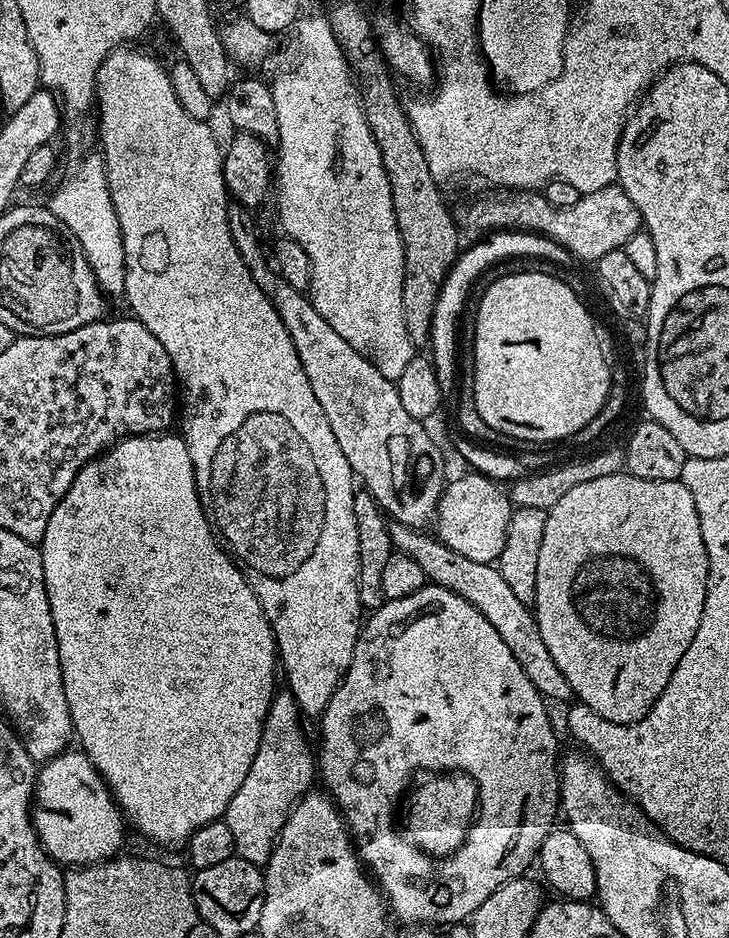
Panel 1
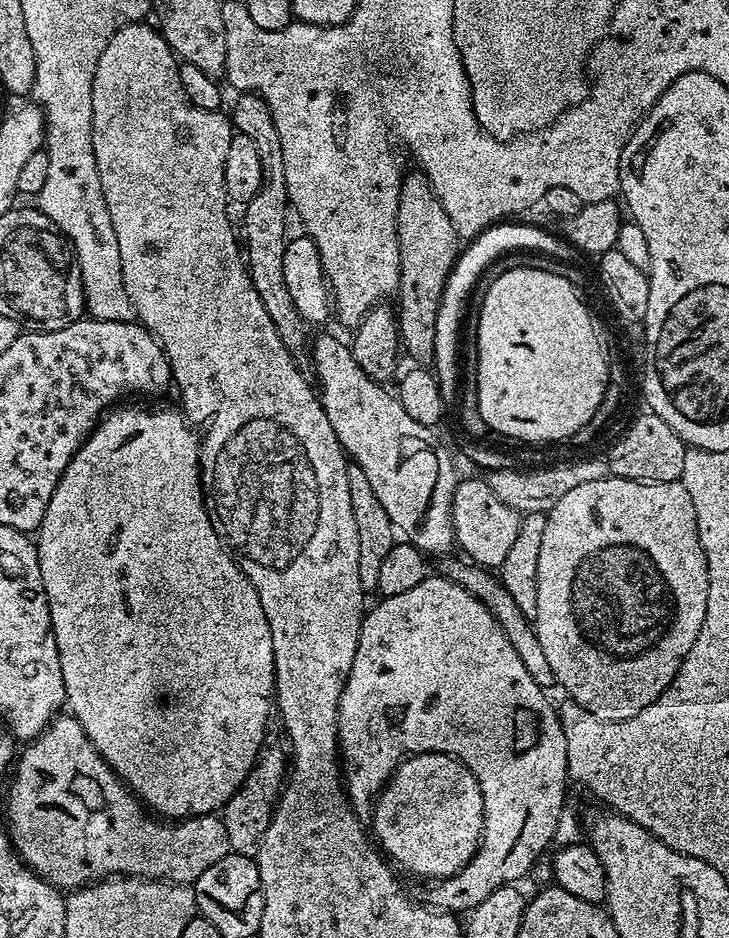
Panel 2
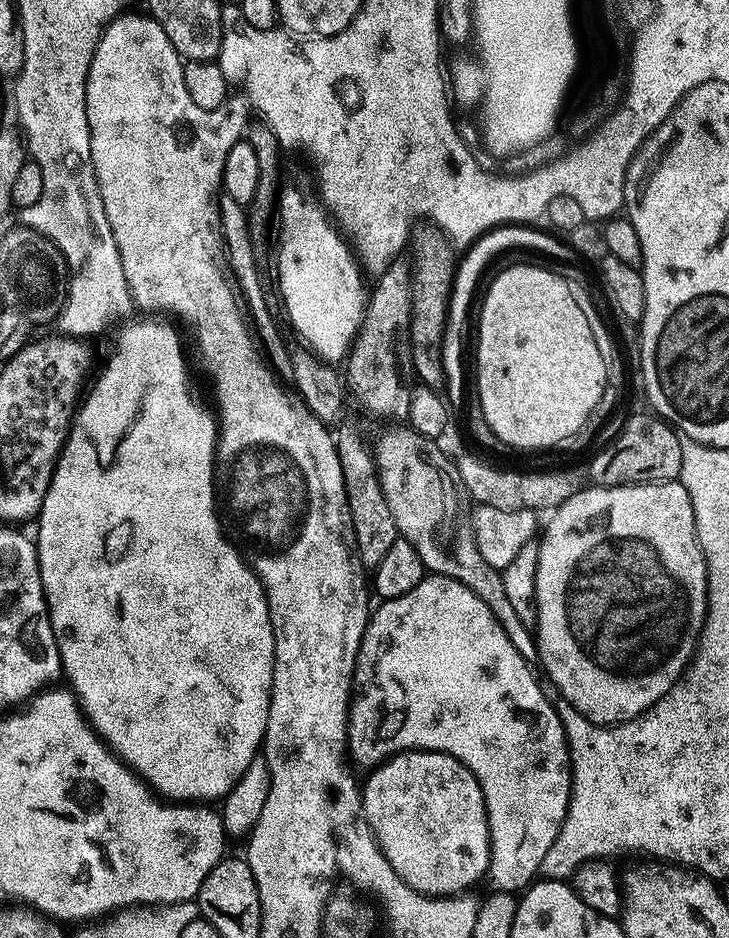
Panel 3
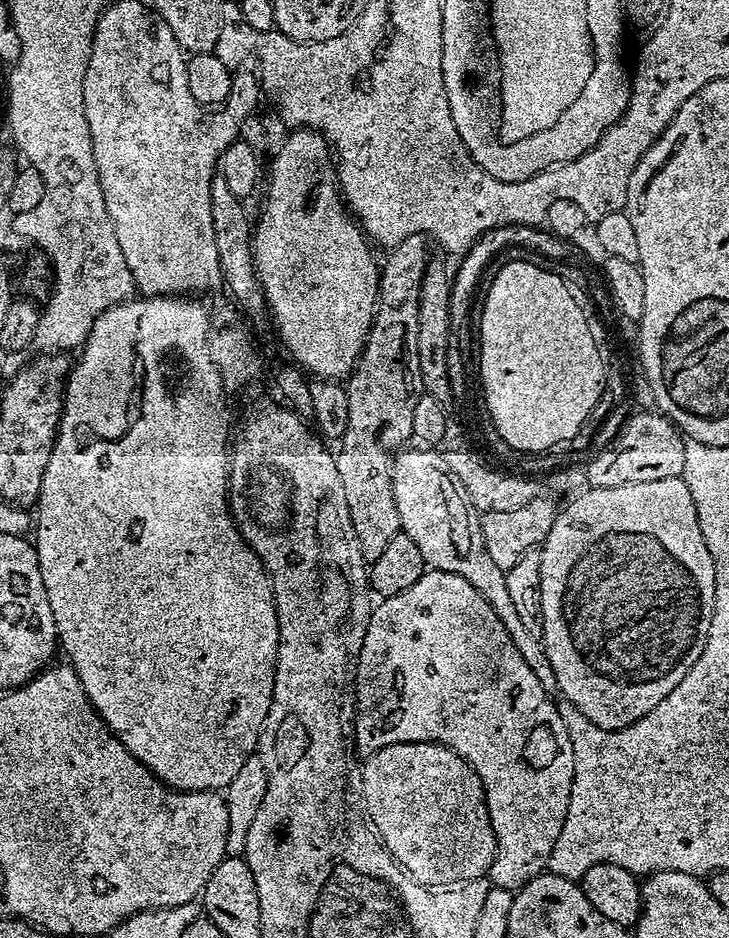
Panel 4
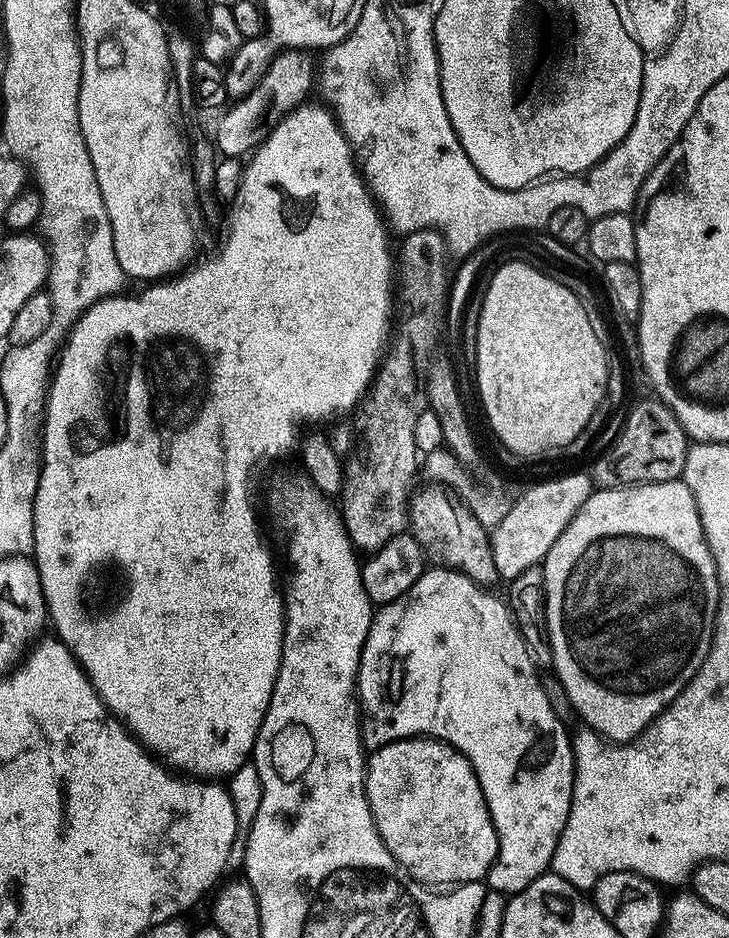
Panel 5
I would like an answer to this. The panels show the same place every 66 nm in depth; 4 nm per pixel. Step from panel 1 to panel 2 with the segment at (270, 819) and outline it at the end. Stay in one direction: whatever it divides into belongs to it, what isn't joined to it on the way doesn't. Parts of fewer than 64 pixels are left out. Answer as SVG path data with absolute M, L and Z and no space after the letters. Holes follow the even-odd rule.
M268 746L261 751L252 773L244 780L244 785L228 799L228 803L222 809L228 847L233 852L255 857L260 848L262 834L266 834L266 826L270 826L272 812L286 783L286 752L283 747L281 748Z

